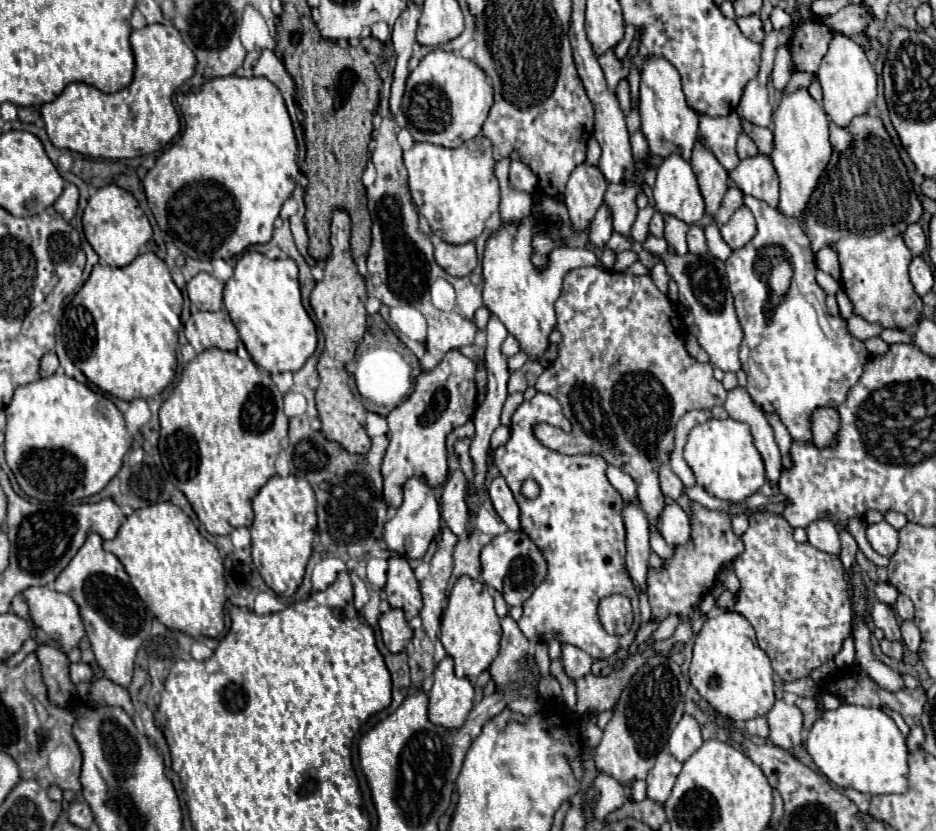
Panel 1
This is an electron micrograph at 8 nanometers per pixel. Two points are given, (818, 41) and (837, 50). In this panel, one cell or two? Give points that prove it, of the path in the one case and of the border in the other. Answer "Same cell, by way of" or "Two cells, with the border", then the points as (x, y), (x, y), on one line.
Two cells, with the border (822, 61), (822, 59), (826, 56), (826, 53), (828, 52), (828, 45), (830, 44), (830, 41), (832, 41), (834, 35), (836, 35), (837, 32)

